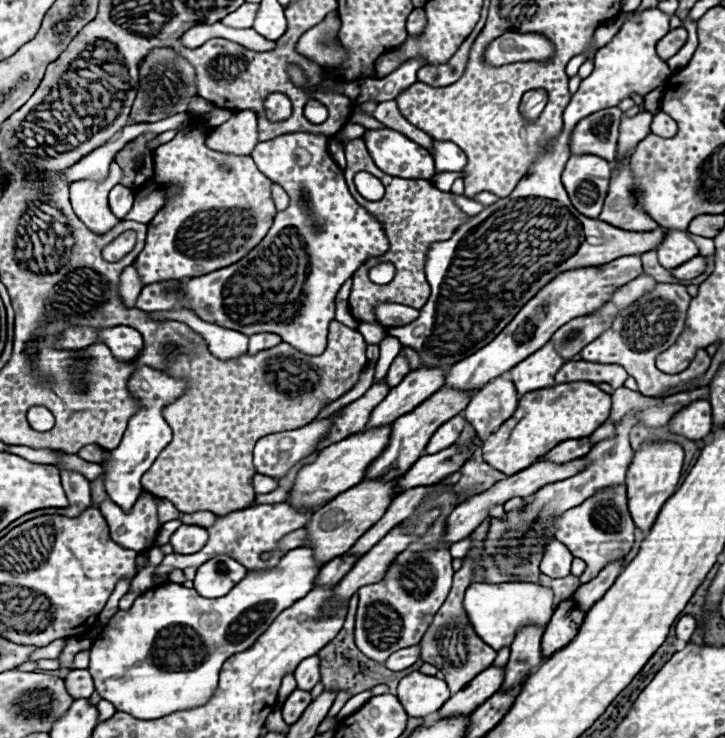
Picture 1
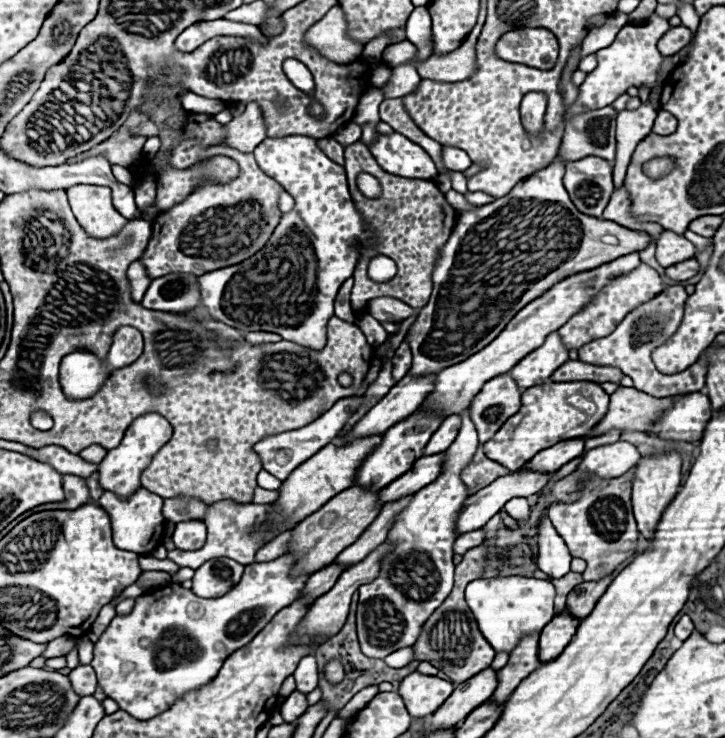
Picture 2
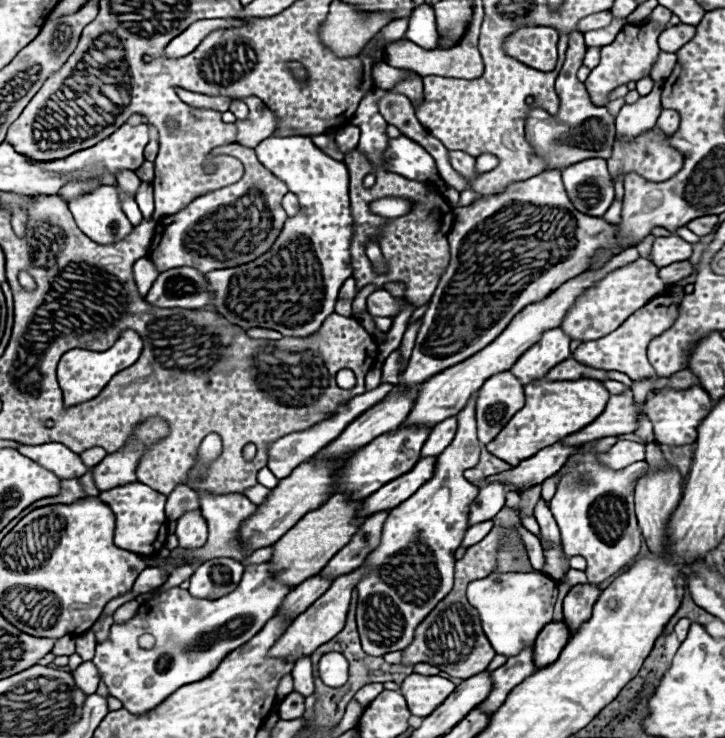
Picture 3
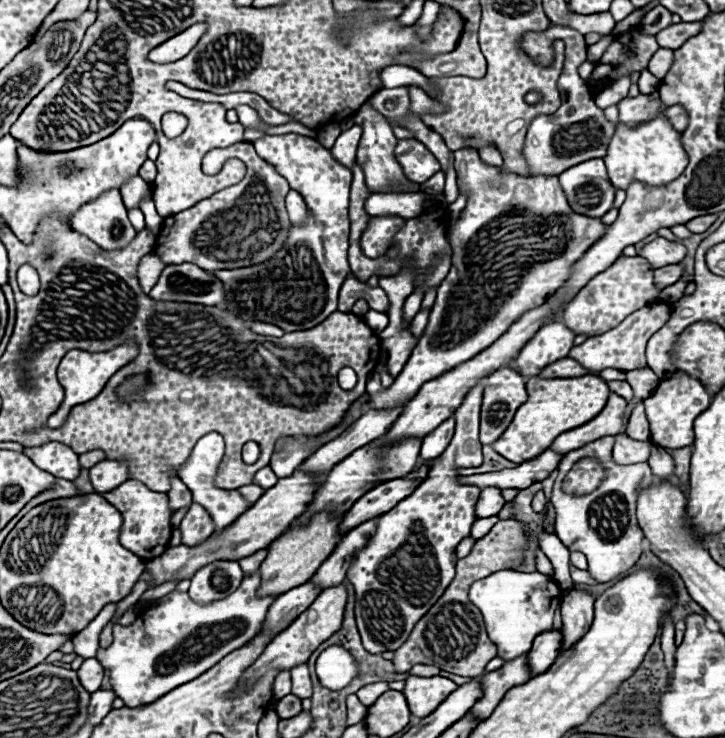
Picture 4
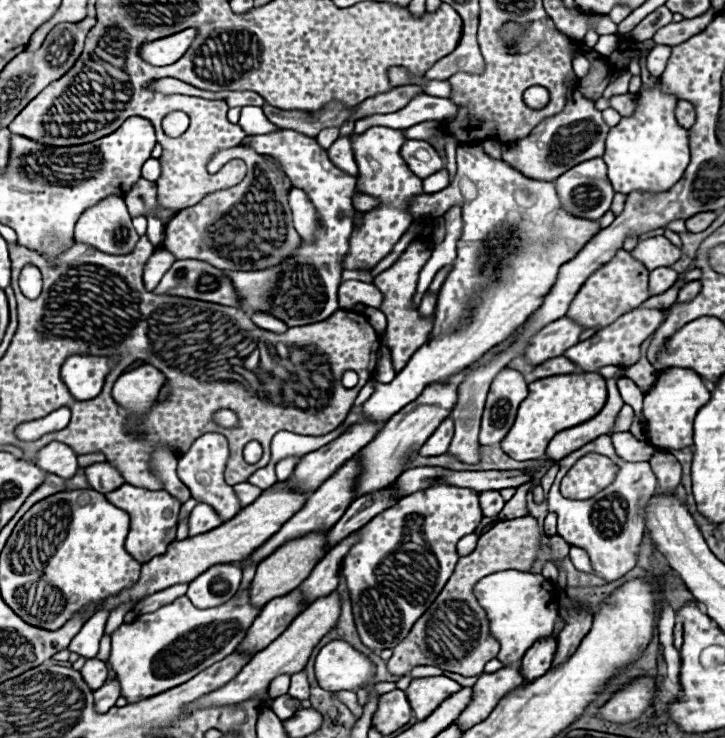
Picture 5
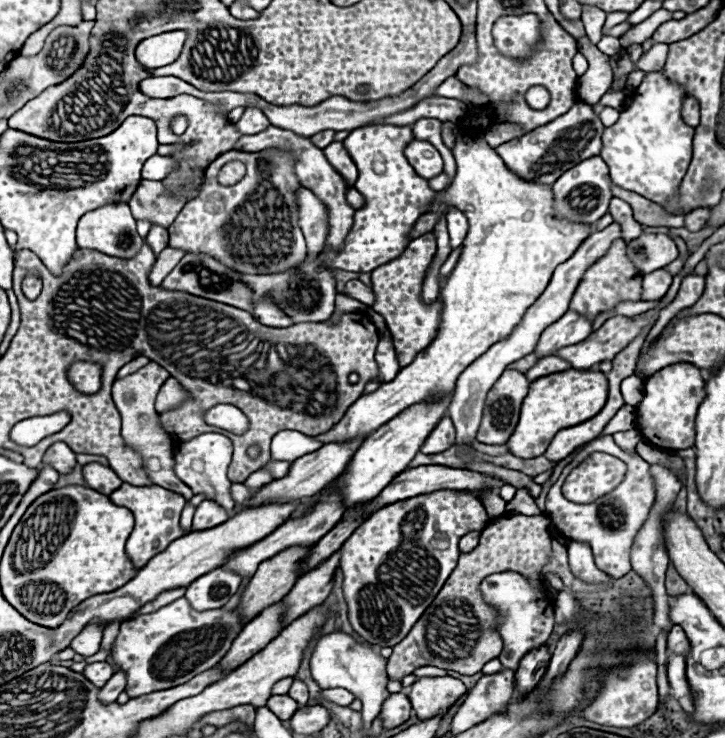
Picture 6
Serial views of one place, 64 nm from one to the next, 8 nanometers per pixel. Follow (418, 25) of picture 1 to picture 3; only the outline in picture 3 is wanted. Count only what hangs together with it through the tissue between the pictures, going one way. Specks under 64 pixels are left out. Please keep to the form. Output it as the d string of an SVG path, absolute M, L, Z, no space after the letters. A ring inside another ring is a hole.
M420 4L412 18L410 18L410 26L406 32L406 38L412 40L414 44L432 50L436 48L436 40L438 40L438 32L436 32L436 18L434 18L434 8L430 4ZM410 76L410 78L402 80L402 82L400 82L398 86L394 86L392 90L394 90L394 92L404 92L414 106L418 106L418 104L424 102L424 96L422 96L422 78L418 78L418 76Z

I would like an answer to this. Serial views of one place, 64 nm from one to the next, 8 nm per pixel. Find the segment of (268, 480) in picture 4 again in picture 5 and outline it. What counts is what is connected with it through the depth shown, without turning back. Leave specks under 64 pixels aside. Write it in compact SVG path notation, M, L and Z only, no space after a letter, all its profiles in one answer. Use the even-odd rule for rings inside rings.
M268 464L266 468L260 468L258 472L254 472L254 476L250 476L248 482L254 484L254 486L258 486L258 488L262 488L262 490L274 486L278 482L276 474L274 474L274 464Z

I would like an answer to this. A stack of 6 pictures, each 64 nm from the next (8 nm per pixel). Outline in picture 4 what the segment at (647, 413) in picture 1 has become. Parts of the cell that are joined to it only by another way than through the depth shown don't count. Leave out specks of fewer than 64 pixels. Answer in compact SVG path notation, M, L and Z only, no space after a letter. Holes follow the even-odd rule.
M610 392L608 404L594 420L570 432L562 432L562 436L554 438L554 444L550 448L558 454L566 454L574 448L582 448L582 444L588 444L590 440L598 440L598 436L616 436L620 432L626 432L624 408L626 408L626 400Z

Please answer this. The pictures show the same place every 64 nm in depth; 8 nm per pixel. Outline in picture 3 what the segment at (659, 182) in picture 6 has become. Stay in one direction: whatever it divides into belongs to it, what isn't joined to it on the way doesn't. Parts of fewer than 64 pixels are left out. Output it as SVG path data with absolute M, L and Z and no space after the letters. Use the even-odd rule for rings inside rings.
M656 126L642 132L642 134L638 134L630 142L624 142L624 140L616 138L614 146L612 146L612 156L606 160L612 180L616 180L618 176L624 178L630 172L636 172L638 176L642 176L642 178L646 178L650 182L662 182L662 180L670 180L670 176L678 174L682 170L684 156L676 148L670 146L668 138L670 136L666 132L662 132L660 128L656 128Z

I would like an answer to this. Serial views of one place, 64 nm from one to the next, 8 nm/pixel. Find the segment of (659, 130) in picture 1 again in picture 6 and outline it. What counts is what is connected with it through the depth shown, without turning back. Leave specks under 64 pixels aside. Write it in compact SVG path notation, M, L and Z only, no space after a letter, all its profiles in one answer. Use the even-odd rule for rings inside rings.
M686 98L686 100L684 100L682 118L684 118L686 124L690 124L690 126L698 126L698 124L700 124L700 106L698 106L698 100L694 100L694 98Z

